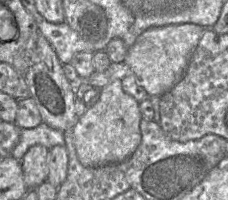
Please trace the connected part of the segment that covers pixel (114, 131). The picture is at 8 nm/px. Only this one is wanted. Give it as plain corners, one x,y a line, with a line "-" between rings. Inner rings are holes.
115,78
101,88
99,100
86,109
73,127
74,144
80,163
100,167
125,161
141,142
139,102
122,89
121,79

